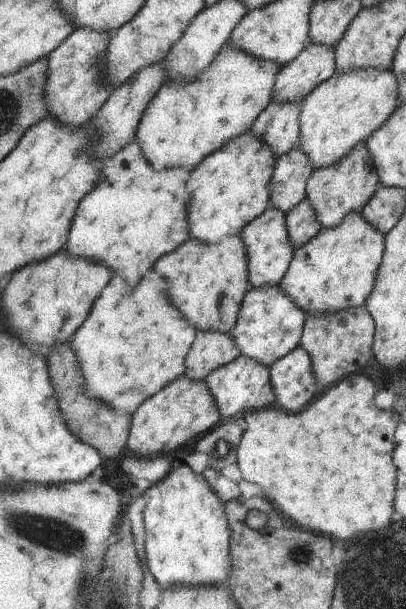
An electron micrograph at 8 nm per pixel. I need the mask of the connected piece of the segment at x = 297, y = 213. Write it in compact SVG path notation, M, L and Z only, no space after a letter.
M303 200L295 208L291 208L285 218L288 224L289 242L292 242L294 251L299 250L301 246L305 246L323 232L320 222L317 222L316 214L313 212L311 204L307 204L307 200Z

